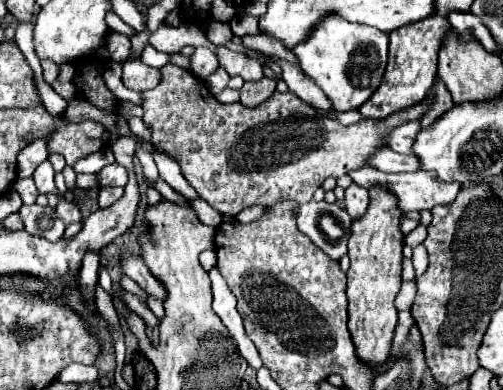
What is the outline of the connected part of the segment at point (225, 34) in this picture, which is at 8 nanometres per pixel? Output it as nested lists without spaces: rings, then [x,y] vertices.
[[[211,20],[206,31],[207,39],[215,45],[225,45],[233,38],[229,22]]]

